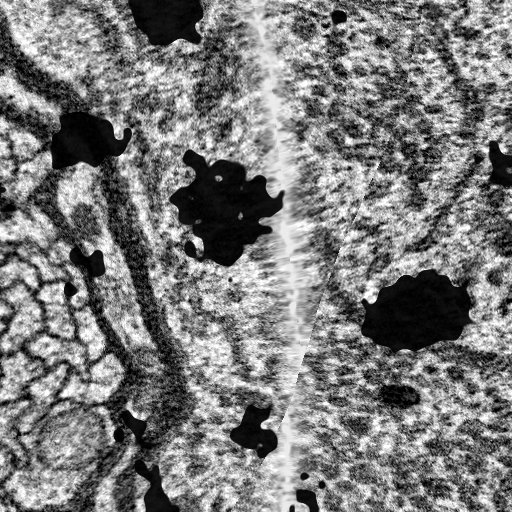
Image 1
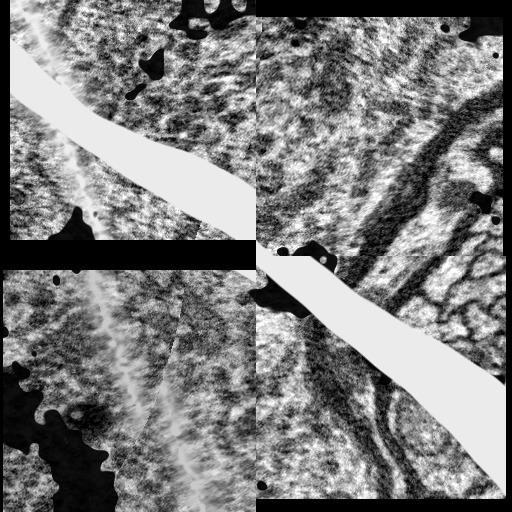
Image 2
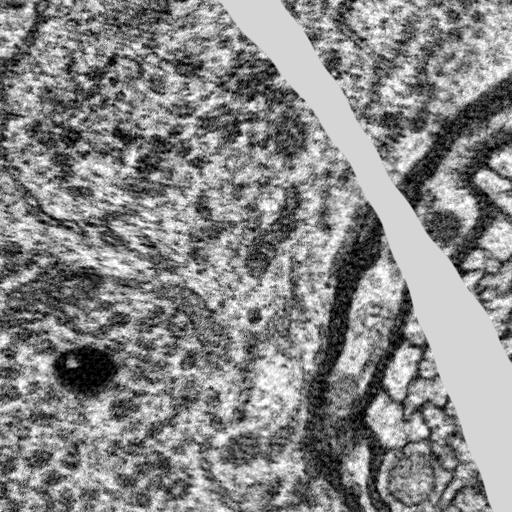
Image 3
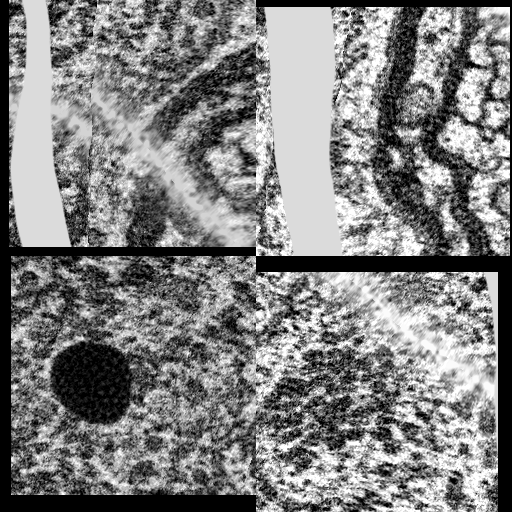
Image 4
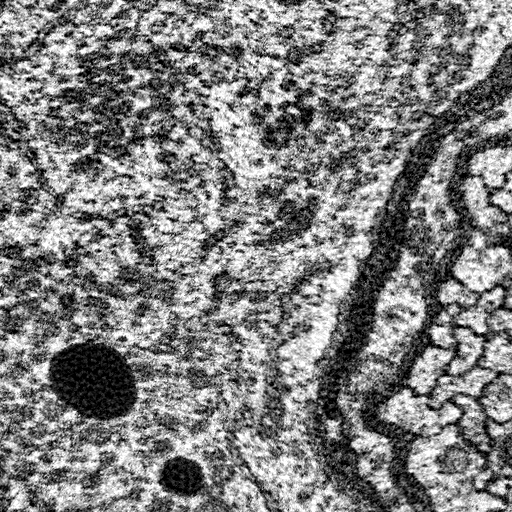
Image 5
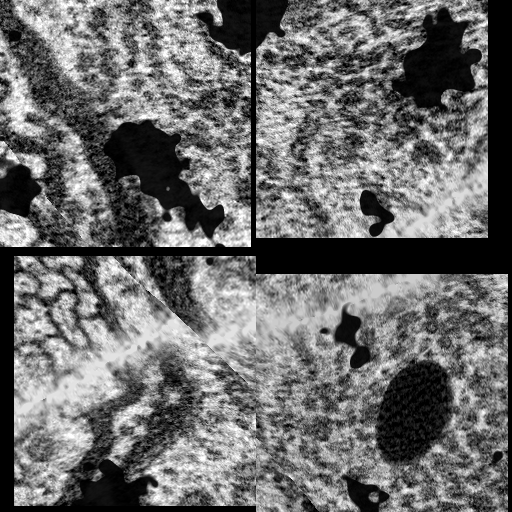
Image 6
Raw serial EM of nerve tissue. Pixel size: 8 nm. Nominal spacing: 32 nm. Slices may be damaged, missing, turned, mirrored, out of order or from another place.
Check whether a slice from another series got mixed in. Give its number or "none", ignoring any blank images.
none

